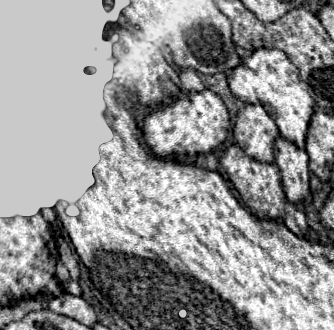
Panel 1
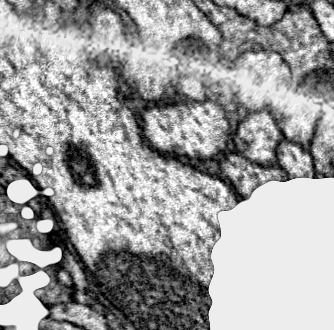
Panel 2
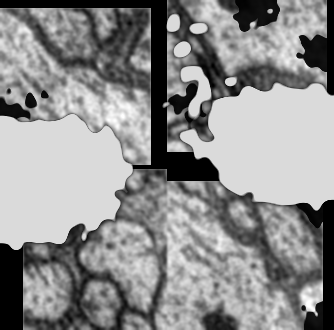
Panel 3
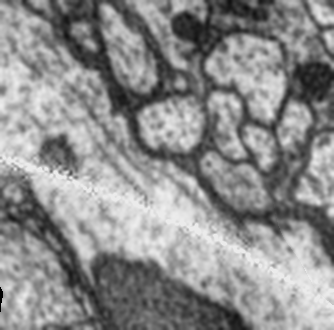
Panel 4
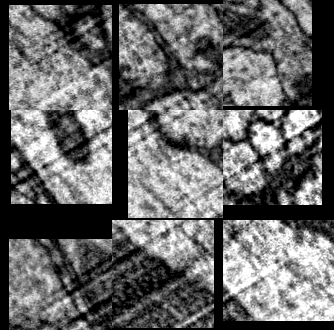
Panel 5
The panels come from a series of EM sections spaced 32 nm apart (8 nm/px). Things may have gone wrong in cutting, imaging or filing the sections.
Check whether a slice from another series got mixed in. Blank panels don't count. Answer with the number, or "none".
none

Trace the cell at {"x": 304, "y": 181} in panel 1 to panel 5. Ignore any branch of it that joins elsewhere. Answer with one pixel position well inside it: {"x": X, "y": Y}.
{"x": 268, "y": 140}

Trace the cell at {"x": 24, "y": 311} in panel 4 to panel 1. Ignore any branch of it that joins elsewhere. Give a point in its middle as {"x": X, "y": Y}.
{"x": 12, "y": 252}

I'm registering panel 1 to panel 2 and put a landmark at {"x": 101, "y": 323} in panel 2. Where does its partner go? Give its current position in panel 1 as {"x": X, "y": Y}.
{"x": 93, "y": 316}

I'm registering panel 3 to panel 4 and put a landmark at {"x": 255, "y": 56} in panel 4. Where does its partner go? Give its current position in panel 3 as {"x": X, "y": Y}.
{"x": 127, "y": 242}

